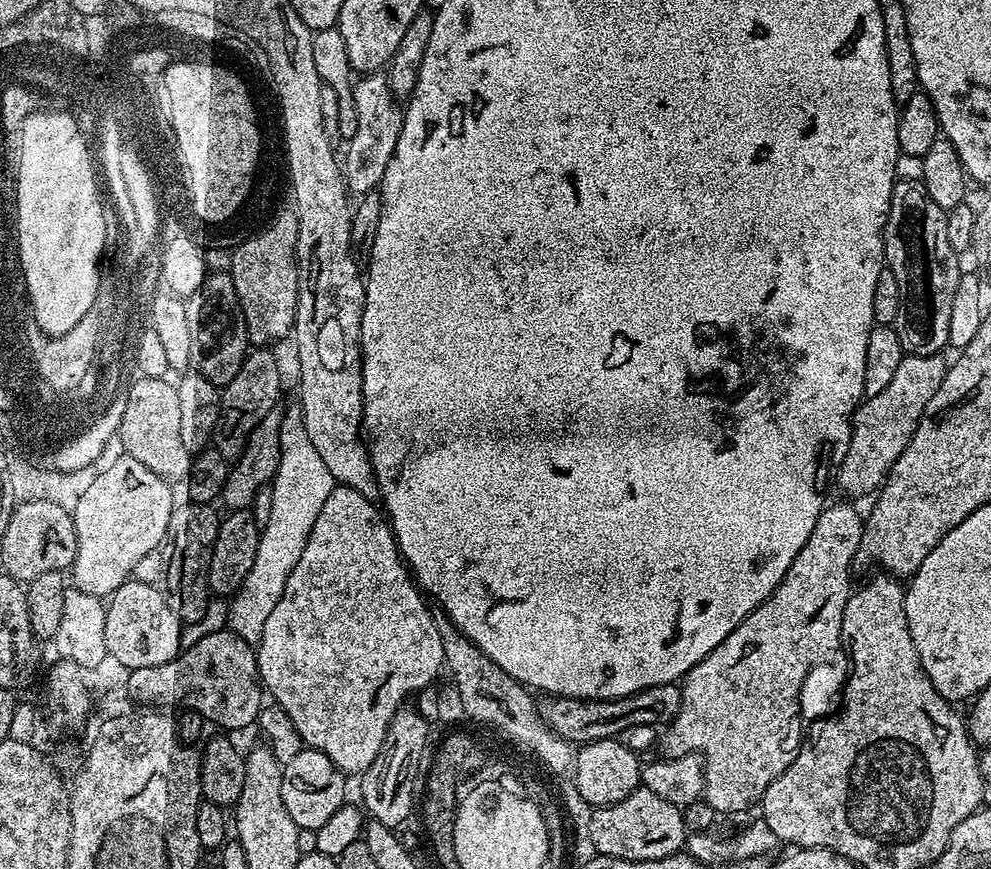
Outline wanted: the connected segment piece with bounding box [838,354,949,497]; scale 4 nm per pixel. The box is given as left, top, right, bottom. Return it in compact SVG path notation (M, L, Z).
M905 354L898 362L898 371L886 385L882 394L867 397L852 413L852 437L846 450L846 458L838 466L840 488L852 496L871 497L883 485L888 471L906 450L916 433L918 422L926 410L926 402L934 398L942 378L948 373L949 361L943 355L910 356Z

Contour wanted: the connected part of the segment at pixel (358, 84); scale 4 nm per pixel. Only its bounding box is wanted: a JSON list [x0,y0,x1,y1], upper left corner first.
[342,74,404,193]

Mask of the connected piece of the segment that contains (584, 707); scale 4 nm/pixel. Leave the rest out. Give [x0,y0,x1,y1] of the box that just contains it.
[538,684,680,746]

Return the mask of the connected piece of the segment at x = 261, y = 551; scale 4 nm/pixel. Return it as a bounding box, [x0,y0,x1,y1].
[227,407,337,646]

